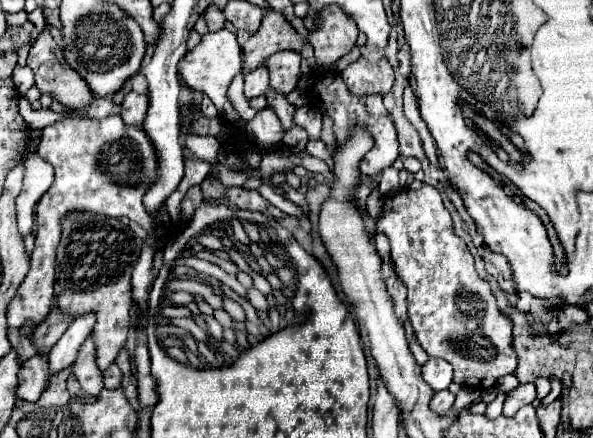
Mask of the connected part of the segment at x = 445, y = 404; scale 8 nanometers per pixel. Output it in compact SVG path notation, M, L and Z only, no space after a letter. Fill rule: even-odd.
M441 390L441 392L435 392L433 398L431 398L431 410L433 412L439 412L439 414L447 414L451 408L453 408L453 402L455 402L455 394L449 392L449 390Z

